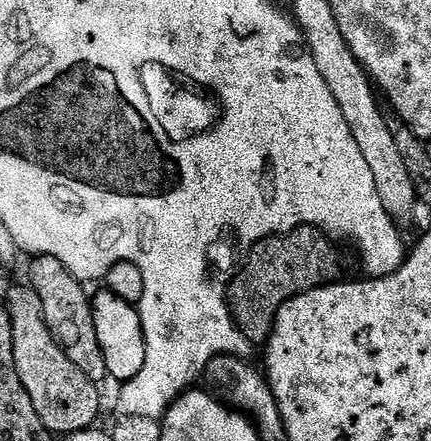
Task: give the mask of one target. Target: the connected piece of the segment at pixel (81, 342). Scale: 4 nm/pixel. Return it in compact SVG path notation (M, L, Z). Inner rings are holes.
M34 257L31 262L28 283L44 307L44 319L48 323L48 331L52 331L52 339L56 339L60 351L64 351L64 355L68 355L72 364L83 375L88 375L90 381L102 383L102 380L107 380L104 354L93 323L92 297L90 293L86 294L87 286L77 281L64 267L64 263L60 263L60 259Z

